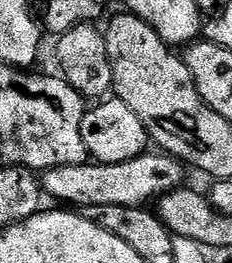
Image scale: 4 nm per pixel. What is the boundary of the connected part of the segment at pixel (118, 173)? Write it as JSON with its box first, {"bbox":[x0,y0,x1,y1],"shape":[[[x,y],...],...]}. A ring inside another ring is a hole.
{"bbox":[40,152,187,208],"shape":[[[146,152],[135,160],[123,164],[102,166],[92,160],[78,166],[60,166],[44,171],[40,175],[41,188],[46,195],[54,198],[54,203],[64,204],[69,208],[98,206],[99,204],[123,204],[124,206],[145,206],[154,200],[160,200],[172,190],[182,189],[187,173],[186,167],[164,152]]]}

